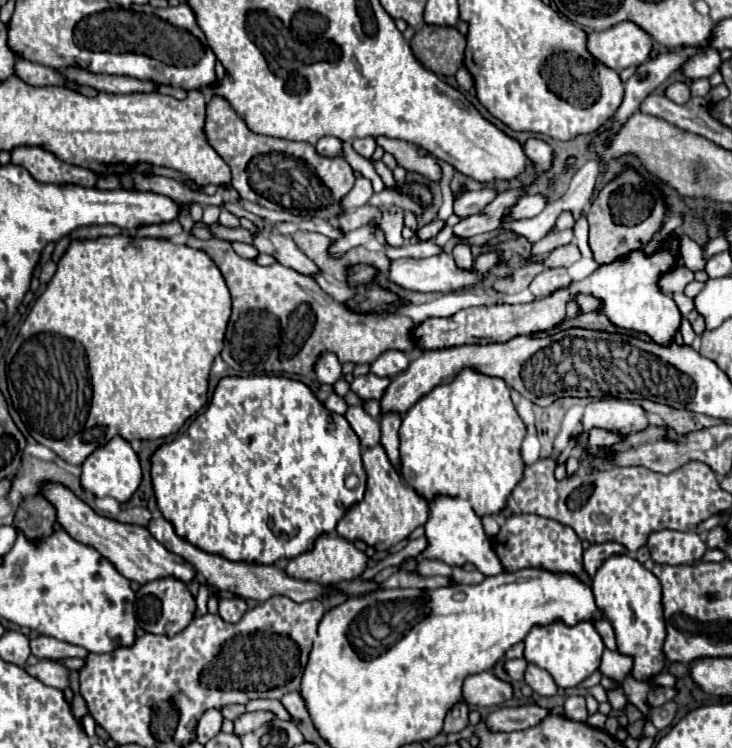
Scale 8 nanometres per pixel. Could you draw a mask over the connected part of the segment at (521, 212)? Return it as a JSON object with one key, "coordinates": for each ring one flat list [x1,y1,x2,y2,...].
{"coordinates":[[533,194,533,196,523,196,513,208,511,214,507,216,509,220,521,220,521,218,533,218,537,216,545,206,547,206,547,196,545,194]]}

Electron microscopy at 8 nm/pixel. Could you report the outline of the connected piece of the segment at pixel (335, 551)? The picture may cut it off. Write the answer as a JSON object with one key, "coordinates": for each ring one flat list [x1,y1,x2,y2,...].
{"coordinates":[[325,534,315,542,315,548,311,552,305,552,301,556,295,556,285,566,285,572,289,578,295,580,309,580,317,584,337,584,341,580,353,580,365,570,367,556,353,546,353,542,337,536,337,534]]}

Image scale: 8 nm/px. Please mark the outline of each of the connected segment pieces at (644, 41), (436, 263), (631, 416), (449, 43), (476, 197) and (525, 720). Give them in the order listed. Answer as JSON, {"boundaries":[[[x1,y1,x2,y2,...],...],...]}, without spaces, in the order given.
{"boundaries":[[[619,22,609,30,591,32,587,48,599,62,621,72,649,58,653,38,633,22]],[[441,252,437,256,431,258,423,258,423,260,415,260,415,258,399,258,399,260,391,260,389,266,389,276,387,280,405,288,405,290,413,290,413,292,451,292,451,290,463,290,471,284,475,284,477,280,481,280,495,264,499,262,499,256,495,252,485,252,475,260,473,270,459,270,453,262,453,256]],[[603,398,595,400,585,406,583,414,583,428,605,428,605,430,617,430,621,434,643,430,647,424,647,414,641,406,619,400,619,398]],[[425,24,415,32,411,50,427,70,437,76,453,76,463,66,465,36,453,26]],[[485,186,483,190,477,192,465,192,463,196,459,196,455,200,455,214,459,216,471,216,481,212,489,202,493,202,493,198,499,194,499,190,495,186]],[[535,704,517,706,517,708,499,708,485,718,485,726,487,730,493,730,493,732,513,732,513,730,531,728,539,724,545,716,547,716,547,710]]]}

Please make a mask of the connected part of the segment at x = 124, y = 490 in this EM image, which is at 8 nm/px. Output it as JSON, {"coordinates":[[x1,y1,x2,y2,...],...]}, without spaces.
{"coordinates":[[115,436,103,448,97,448,83,462,81,468,83,468,83,472,81,472,81,486,83,486,83,490,95,494,97,498,111,496,117,502,127,502,133,496,133,492,139,488,139,484,141,484,139,458,133,452,133,448,129,446,129,442,125,442,121,436]]}

